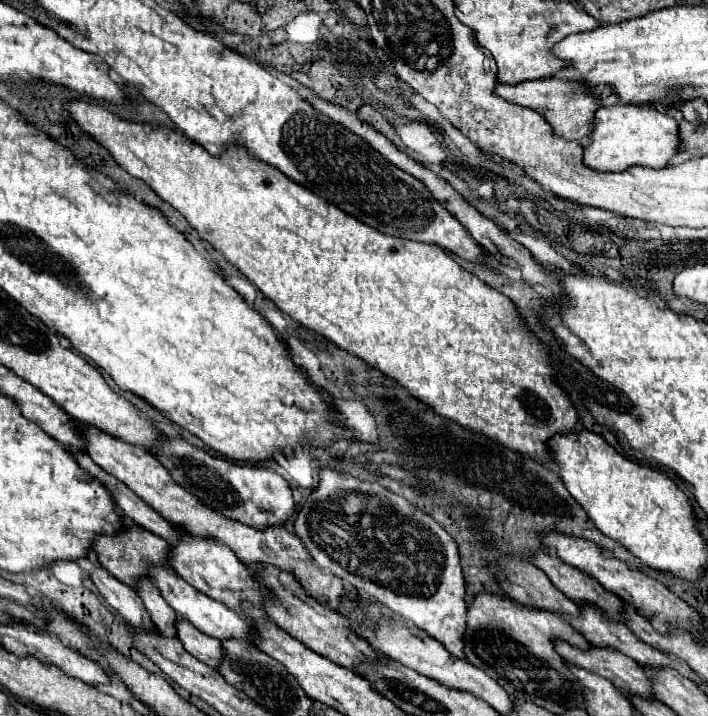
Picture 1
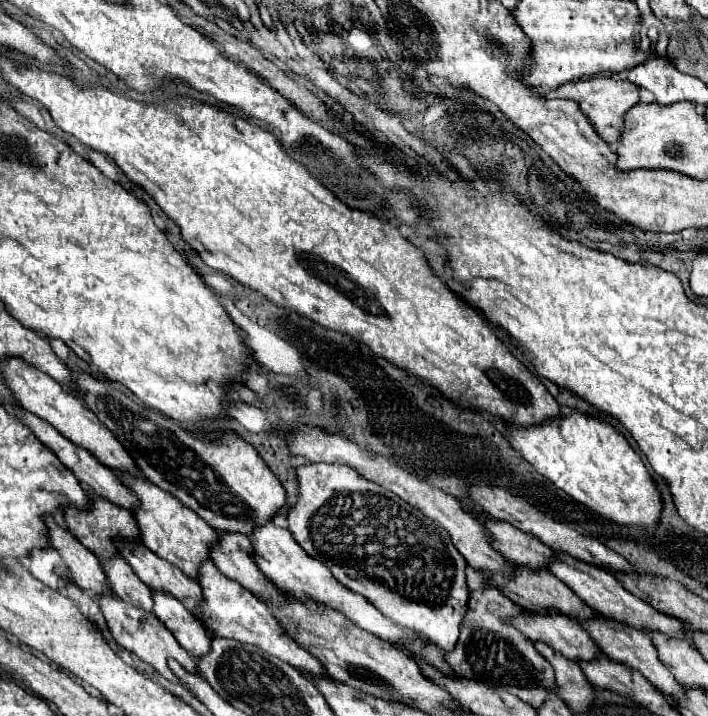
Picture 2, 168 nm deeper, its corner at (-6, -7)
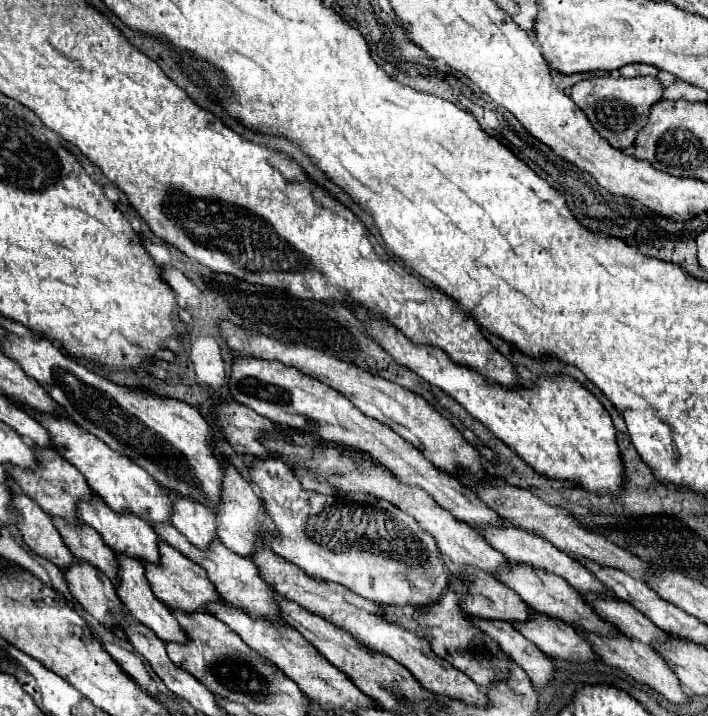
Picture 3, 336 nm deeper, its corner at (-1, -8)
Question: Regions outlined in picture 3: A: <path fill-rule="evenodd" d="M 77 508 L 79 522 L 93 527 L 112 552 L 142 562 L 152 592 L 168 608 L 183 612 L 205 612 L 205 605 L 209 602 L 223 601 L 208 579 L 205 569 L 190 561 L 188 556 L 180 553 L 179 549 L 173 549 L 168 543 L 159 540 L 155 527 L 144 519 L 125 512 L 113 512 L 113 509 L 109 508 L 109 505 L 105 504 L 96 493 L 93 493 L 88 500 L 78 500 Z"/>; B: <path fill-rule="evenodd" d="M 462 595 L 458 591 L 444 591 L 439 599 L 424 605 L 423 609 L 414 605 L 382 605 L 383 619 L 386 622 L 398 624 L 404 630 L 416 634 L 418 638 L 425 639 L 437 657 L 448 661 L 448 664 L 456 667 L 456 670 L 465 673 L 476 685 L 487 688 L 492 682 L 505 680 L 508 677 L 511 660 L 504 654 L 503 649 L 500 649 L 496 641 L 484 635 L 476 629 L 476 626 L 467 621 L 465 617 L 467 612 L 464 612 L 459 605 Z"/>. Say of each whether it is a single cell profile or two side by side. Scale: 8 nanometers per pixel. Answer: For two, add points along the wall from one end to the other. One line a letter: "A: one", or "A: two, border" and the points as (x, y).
A: two, border (159, 540), (156, 543), (158, 546), (158, 562), (142, 562)
B: one

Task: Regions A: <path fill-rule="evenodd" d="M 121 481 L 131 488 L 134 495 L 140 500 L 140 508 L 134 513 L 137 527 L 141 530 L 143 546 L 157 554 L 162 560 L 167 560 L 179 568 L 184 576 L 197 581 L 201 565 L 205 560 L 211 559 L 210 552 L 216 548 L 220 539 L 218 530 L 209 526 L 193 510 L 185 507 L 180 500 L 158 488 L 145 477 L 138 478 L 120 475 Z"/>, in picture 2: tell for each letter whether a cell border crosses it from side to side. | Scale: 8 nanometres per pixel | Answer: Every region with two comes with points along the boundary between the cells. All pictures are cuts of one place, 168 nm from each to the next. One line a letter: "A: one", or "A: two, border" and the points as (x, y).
A: one

